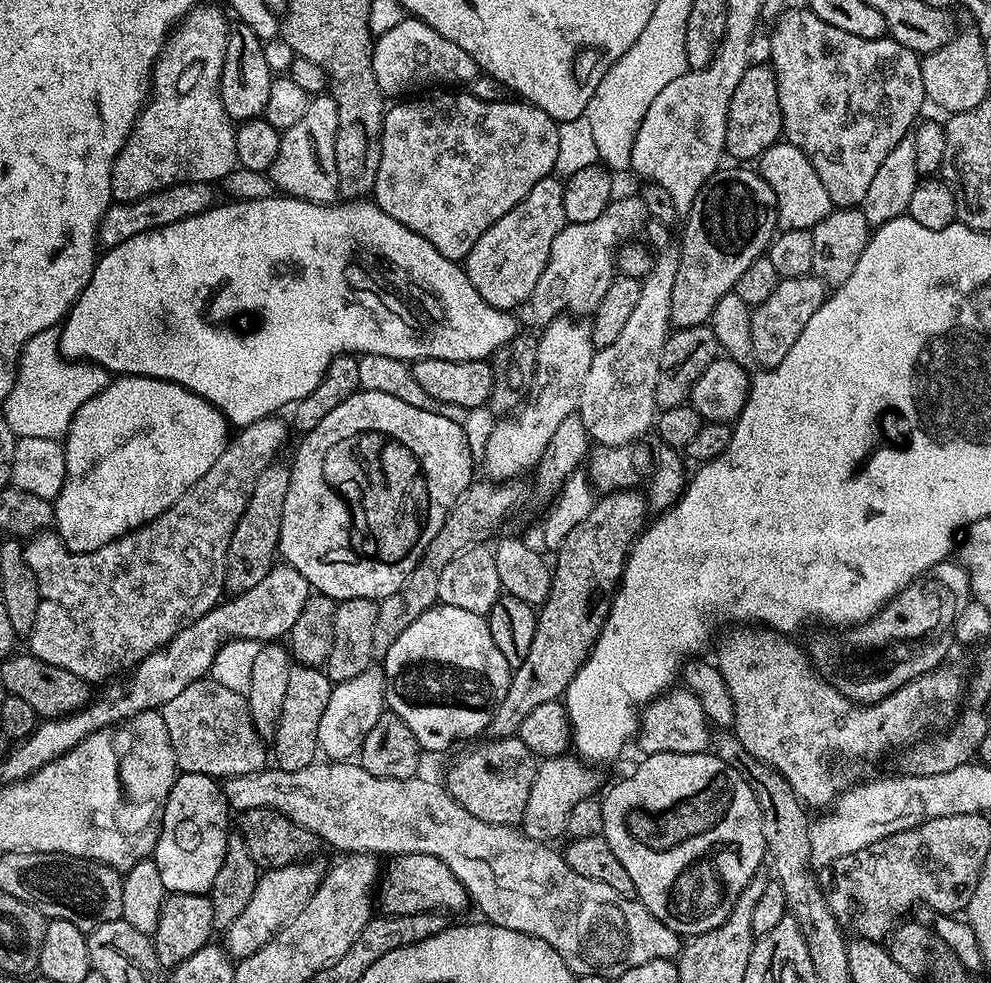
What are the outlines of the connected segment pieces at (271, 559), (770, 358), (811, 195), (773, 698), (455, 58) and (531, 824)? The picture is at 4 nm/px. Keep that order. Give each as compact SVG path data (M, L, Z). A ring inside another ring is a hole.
M273 462L258 474L258 482L254 482L254 490L248 499L248 505L244 507L244 513L238 518L234 526L234 534L230 538L228 547L228 565L224 567L224 586L229 593L237 594L250 590L251 587L258 585L262 578L268 574L273 565L278 560L278 549L280 547L280 523L282 522L282 506L284 505L284 496L288 493L290 486L291 467L287 463Z
M814 274L781 279L780 284L766 298L766 302L755 305L752 314L752 342L755 363L761 369L773 368L790 354L794 342L798 342L798 334L806 330L806 322L814 318L818 306L822 306L826 299L826 285ZM825 291L825 292L824 292Z
M787 142L770 145L759 157L758 171L776 195L776 219L781 229L810 230L834 211L830 194L826 194L826 186L822 186L822 178L818 178L818 170L814 170L810 158L806 158L798 146Z
M756 626L753 632L736 632L732 636L732 644L728 644L720 652L720 660L718 659L718 667L722 678L726 682L726 686L730 690L730 694L734 698L734 706L736 707L736 723L734 725L734 734L738 738L738 742L742 742L742 746L746 746L748 753L755 760L760 760L764 764L770 765L774 771L782 776L793 787L794 794L803 801L805 805L813 804L816 808L827 809L836 803L841 792L845 791L844 784L844 764L848 764L851 760L876 760L879 756L887 754L891 748L907 749L909 746L919 744L929 735L928 727L933 724L934 727L943 729L945 726L951 725L956 719L961 707L962 701L966 695L966 676L963 676L958 669L952 665L952 662L945 662L932 672L928 672L924 676L919 676L916 680L906 682L906 686L902 686L898 690L894 690L894 694L890 694L886 698L882 698L873 704L857 704L855 700L846 698L846 694L842 694L832 684L831 680L825 678L818 671L815 664L812 663L809 653L804 652L796 644L791 644L787 635L781 634L768 626Z
M403 17L393 29L377 37L373 43L372 65L375 80L386 96L403 95L404 91L420 86L464 86L472 83L480 71L474 58L460 46L442 37L416 17Z
M572 754L550 756L537 763L534 786L530 786L530 798L526 798L526 814L522 814L518 825L526 838L534 838L534 842L552 844L560 835L563 837L567 833L568 816L574 806L597 795L596 787L600 784L600 776L592 768L595 767L589 766L583 759Z

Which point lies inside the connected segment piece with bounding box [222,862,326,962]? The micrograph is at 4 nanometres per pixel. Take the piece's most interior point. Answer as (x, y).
(281, 893)

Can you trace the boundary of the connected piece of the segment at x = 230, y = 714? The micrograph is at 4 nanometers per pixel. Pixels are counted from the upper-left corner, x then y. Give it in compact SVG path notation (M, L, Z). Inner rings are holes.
M211 678L200 679L186 686L182 694L175 695L174 698L163 704L162 715L166 722L166 730L170 734L172 749L176 755L176 766L180 772L201 772L207 776L227 778L264 771L266 744L254 730L248 713L248 701L245 693L230 690Z

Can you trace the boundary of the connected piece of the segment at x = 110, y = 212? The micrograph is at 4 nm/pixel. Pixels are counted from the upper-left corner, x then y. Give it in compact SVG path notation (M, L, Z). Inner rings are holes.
M182 182L174 186L166 186L162 190L152 192L149 196L143 196L125 204L113 202L109 204L100 223L99 243L105 249L113 248L126 242L126 238L134 238L138 234L149 232L152 228L170 226L179 220L202 214L217 203L218 197L214 189L212 184L206 182Z

